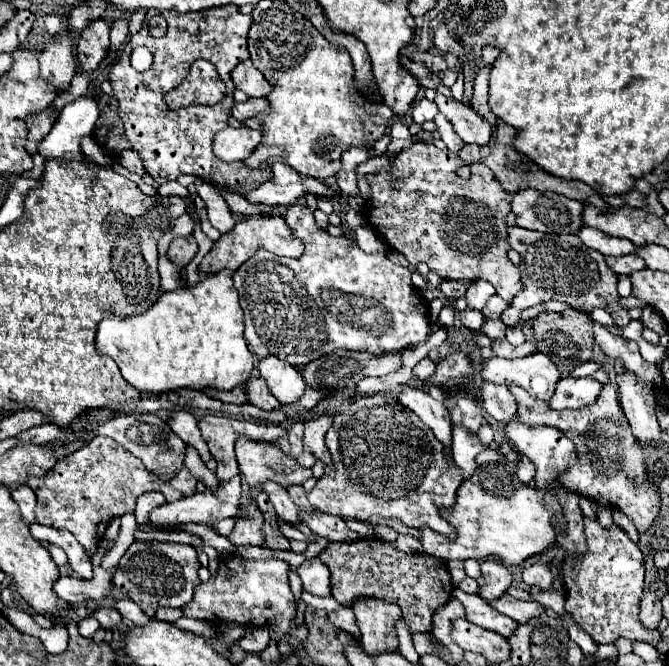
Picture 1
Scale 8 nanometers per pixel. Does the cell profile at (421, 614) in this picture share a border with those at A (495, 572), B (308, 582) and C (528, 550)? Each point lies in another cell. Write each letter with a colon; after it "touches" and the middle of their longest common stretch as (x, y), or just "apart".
A: apart
B: touches (328, 571)
C: touches (435, 555)

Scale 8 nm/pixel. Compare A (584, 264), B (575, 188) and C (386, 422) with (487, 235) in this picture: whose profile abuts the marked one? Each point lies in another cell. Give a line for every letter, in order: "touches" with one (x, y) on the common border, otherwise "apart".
A: touches (521, 284)
B: touches (493, 174)
C: apart

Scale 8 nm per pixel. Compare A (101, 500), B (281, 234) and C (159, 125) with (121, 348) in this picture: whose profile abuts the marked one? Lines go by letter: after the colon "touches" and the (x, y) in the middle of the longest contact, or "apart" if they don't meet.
A: apart
B: touches (219, 271)
C: apart

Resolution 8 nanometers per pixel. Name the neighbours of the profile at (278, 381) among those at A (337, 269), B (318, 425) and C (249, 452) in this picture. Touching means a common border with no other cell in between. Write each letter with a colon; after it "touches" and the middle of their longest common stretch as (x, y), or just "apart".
A: touches (278, 359)
B: apart
C: apart

